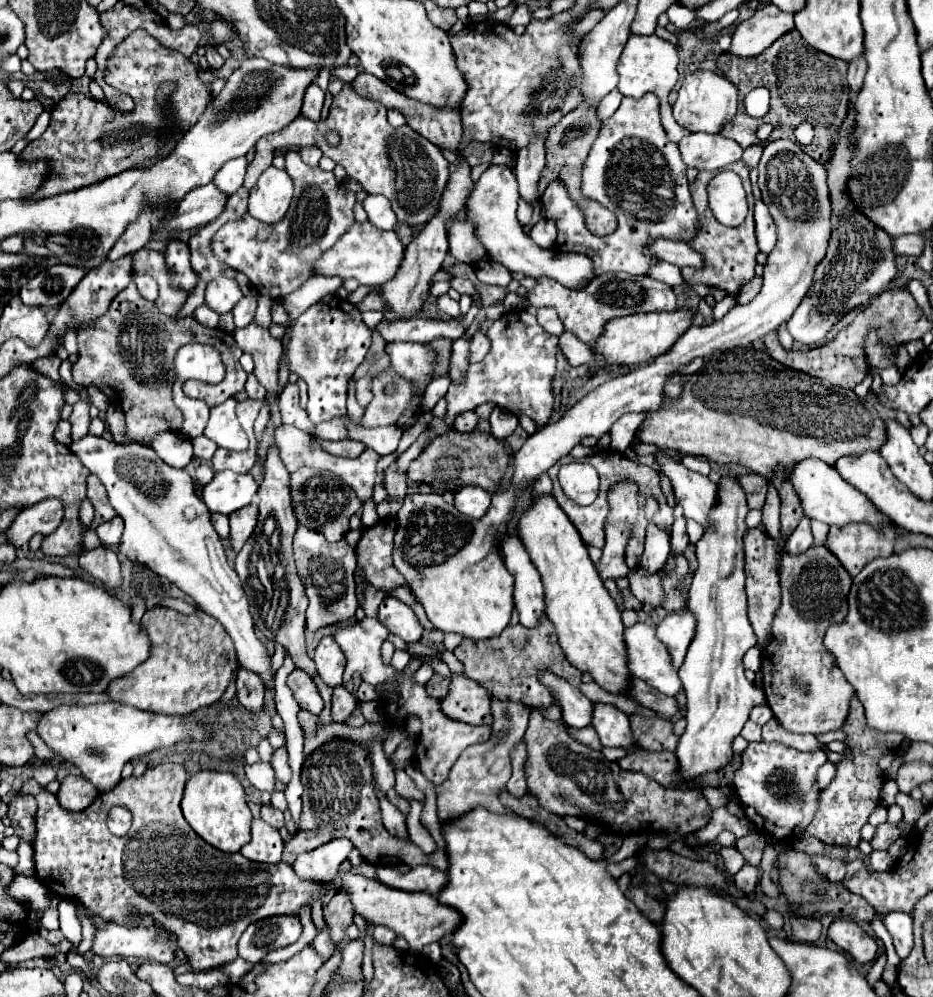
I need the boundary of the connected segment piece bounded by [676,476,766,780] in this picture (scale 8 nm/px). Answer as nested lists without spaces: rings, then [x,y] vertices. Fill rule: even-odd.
[[[722,476],[718,482],[716,504],[708,514],[708,528],[694,544],[698,568],[692,578],[686,610],[696,618],[696,634],[688,646],[686,660],[678,672],[686,698],[686,732],[682,734],[676,756],[682,766],[682,778],[718,770],[732,760],[732,740],[740,734],[754,706],[766,704],[764,690],[758,690],[744,676],[742,658],[748,648],[756,646],[754,630],[746,614],[746,492],[736,476]]]

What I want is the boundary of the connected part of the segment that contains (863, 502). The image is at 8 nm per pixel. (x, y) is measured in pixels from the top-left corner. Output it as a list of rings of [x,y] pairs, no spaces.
[[[818,458],[796,462],[790,470],[788,482],[794,486],[794,492],[800,498],[800,506],[808,518],[826,522],[828,526],[846,526],[850,522],[870,522],[872,526],[878,526],[888,522],[888,518],[880,514],[880,510],[870,502],[870,498],[866,498],[866,494],[844,482],[832,466],[826,466],[826,462]]]

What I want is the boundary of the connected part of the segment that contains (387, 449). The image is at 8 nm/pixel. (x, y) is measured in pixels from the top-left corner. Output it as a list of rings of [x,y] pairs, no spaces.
[[[388,426],[388,428],[378,428],[378,430],[358,430],[352,428],[352,440],[364,442],[368,448],[374,448],[380,456],[392,454],[398,448],[402,430],[398,426]]]

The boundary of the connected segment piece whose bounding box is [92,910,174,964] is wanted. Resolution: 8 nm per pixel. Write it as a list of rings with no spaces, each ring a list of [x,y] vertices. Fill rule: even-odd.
[[[132,910],[132,916],[136,920],[132,928],[109,921],[104,929],[97,929],[92,952],[102,958],[116,955],[135,956],[160,962],[160,964],[170,964],[174,960],[172,948],[168,944],[156,942],[158,932],[162,934],[168,934],[168,932],[156,928],[150,922],[150,916],[140,916],[138,910]]]

